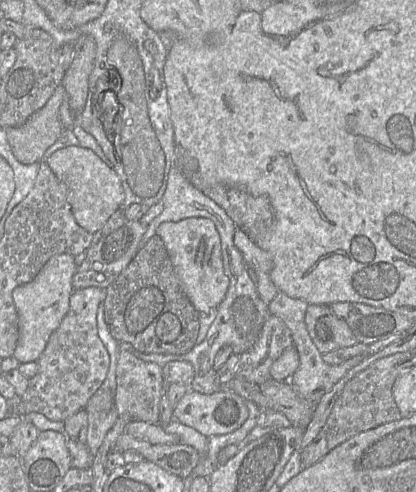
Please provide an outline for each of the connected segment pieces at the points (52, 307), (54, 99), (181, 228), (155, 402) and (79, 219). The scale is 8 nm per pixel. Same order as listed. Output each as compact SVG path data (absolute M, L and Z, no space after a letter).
M58 254L47 261L31 282L13 290L12 297L18 315L18 342L13 356L19 363L37 362L50 335L68 313L70 296L74 291L72 279L76 270L74 256Z
M59 85L47 103L23 125L5 128L10 148L20 163L41 162L45 151L60 137L64 129L59 119L59 108L66 95L63 85Z
M191 217L177 222L163 222L156 230L163 240L182 289L199 313L217 309L225 298L229 278L224 272L221 241L209 218Z
M119 350L116 367L116 391L114 395L114 406L118 417L129 422L144 421L158 424L160 400L166 390L166 382L161 366L154 362L143 361L126 350Z
M81 146L55 151L46 161L67 188L67 200L76 222L90 234L100 230L124 201L124 190L118 174L95 152Z

